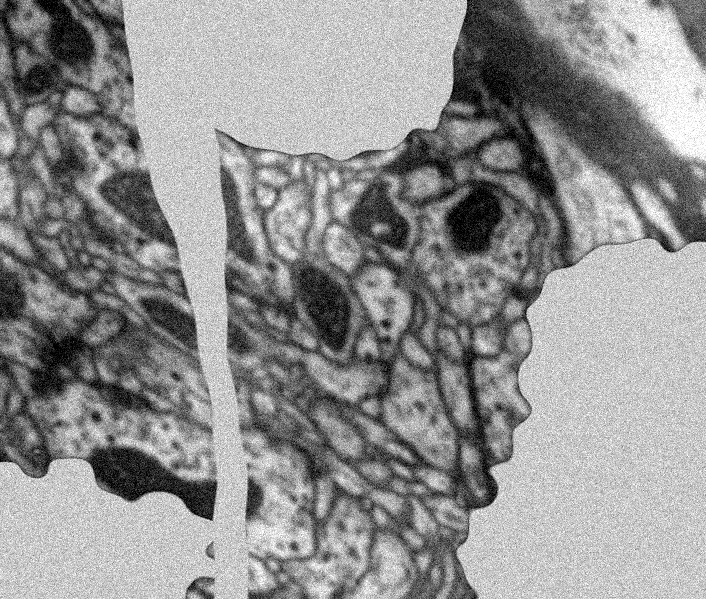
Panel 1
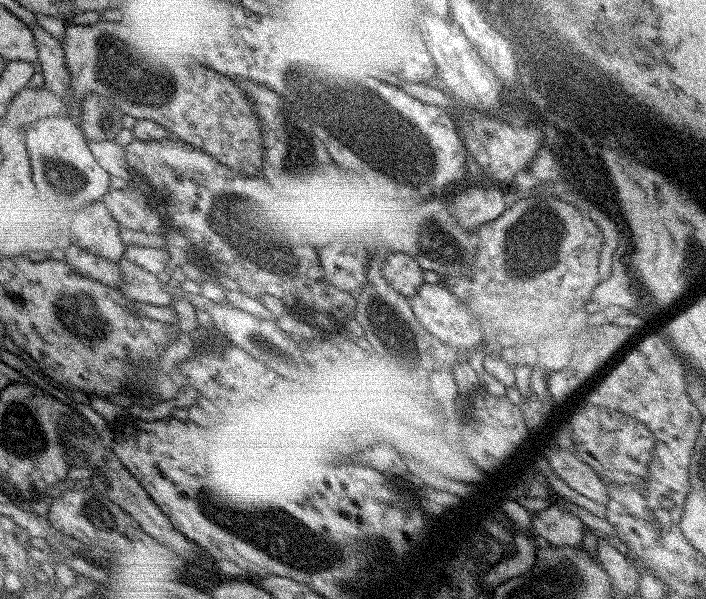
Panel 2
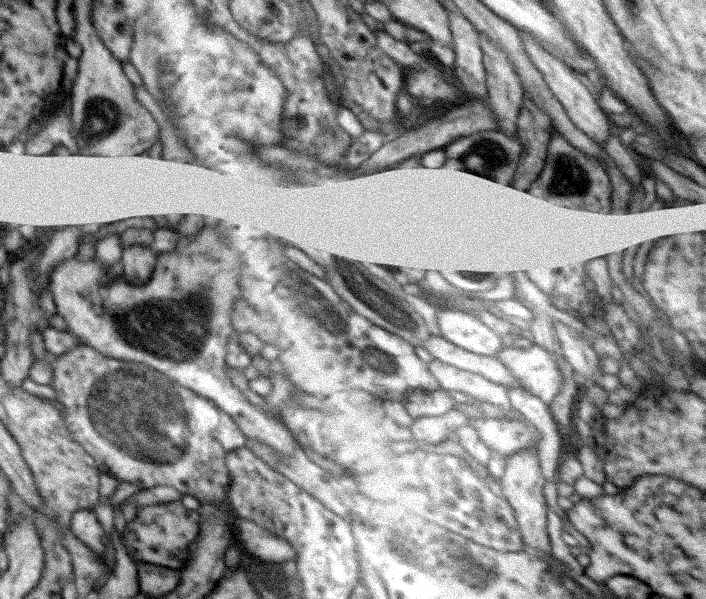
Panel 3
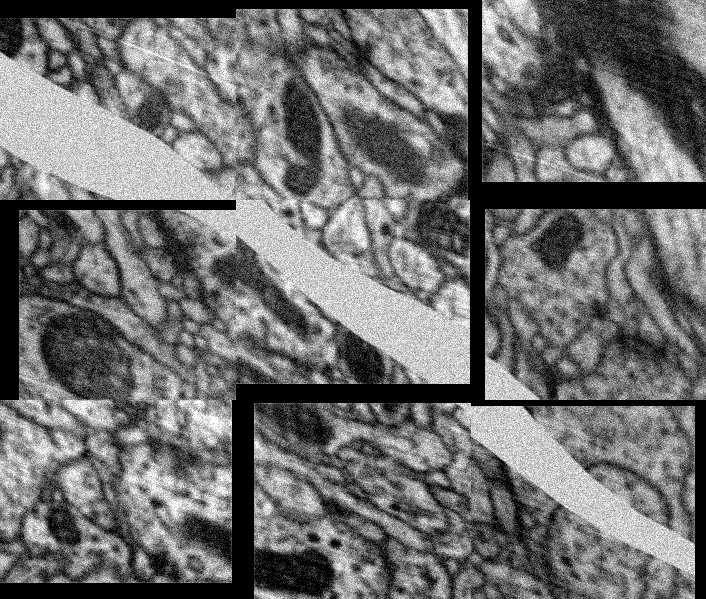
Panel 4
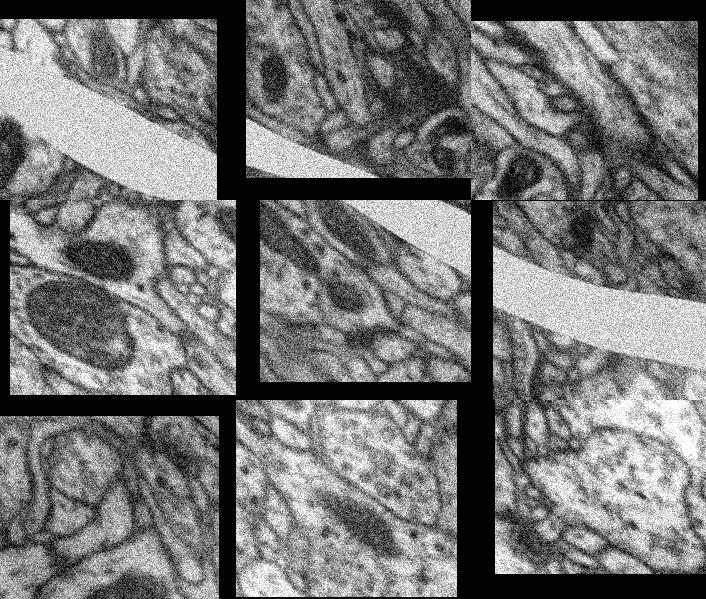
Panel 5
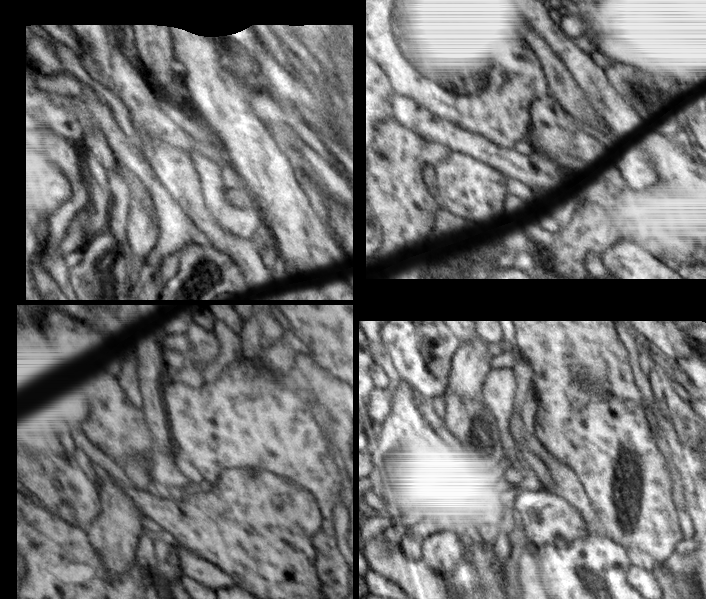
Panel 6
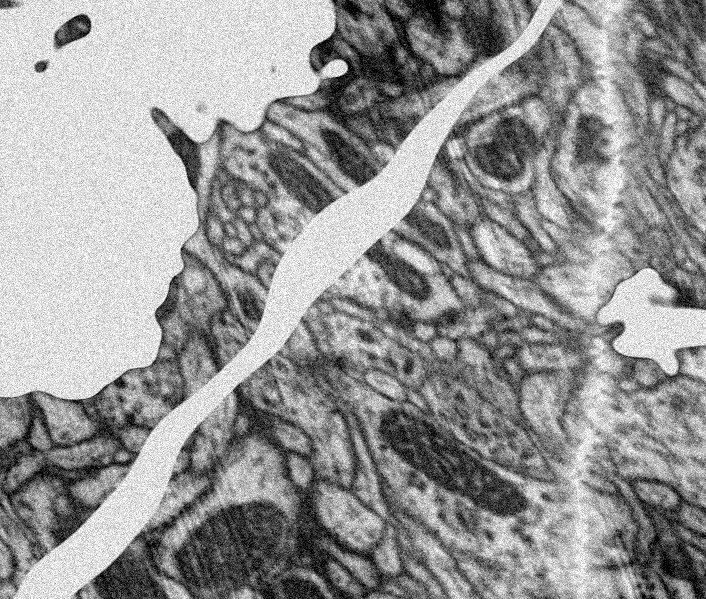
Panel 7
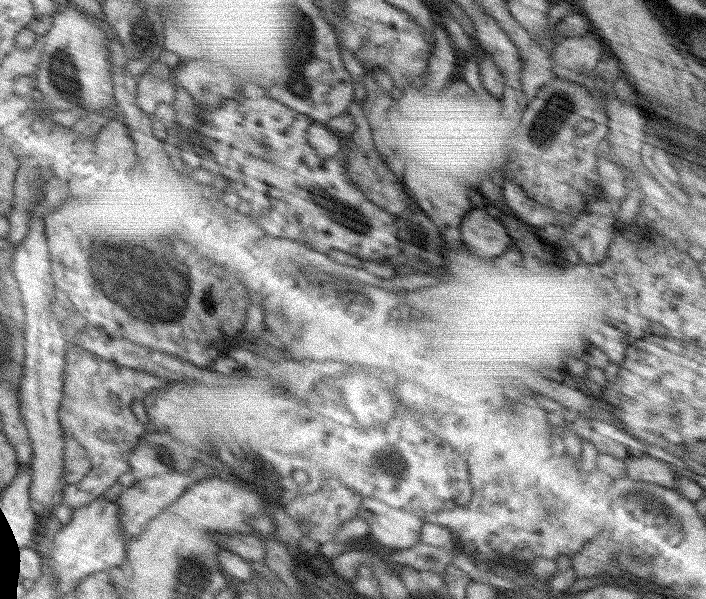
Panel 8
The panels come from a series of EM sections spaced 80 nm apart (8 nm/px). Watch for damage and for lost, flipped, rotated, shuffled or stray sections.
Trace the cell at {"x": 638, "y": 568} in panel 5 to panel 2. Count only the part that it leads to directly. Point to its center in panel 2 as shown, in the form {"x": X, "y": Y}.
{"x": 560, "y": 527}

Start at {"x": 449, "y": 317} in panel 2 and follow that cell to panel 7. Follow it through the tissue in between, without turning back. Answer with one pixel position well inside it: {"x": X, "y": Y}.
{"x": 578, "y": 288}

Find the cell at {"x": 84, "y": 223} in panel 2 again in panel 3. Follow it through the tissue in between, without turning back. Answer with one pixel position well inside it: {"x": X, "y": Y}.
{"x": 138, "y": 264}

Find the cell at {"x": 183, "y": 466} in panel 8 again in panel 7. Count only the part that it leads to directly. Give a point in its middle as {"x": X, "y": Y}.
{"x": 137, "y": 439}

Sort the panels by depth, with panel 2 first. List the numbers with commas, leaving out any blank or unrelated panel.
2, 1, 4, 8, 6, 5, 3, 7

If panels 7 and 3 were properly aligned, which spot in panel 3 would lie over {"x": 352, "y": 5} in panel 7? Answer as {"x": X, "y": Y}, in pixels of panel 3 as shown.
{"x": 355, "y": 57}

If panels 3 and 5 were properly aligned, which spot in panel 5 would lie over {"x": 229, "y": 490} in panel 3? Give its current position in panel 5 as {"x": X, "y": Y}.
{"x": 146, "y": 423}

